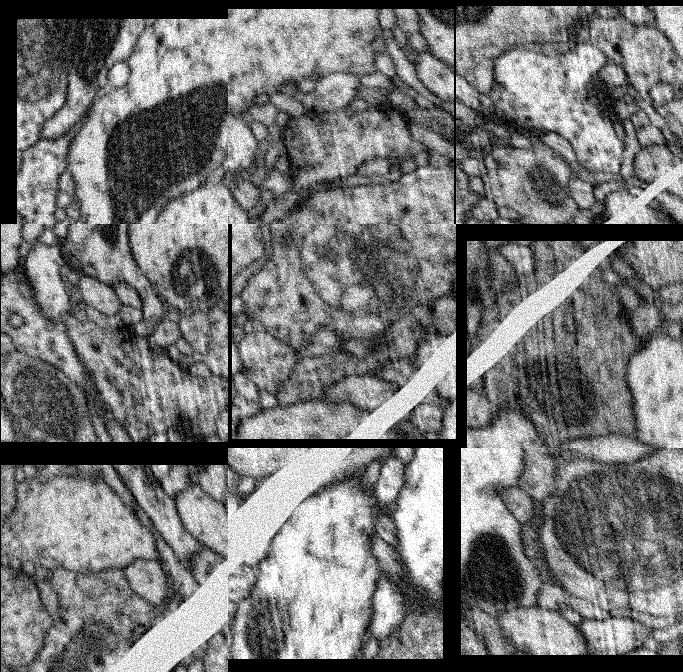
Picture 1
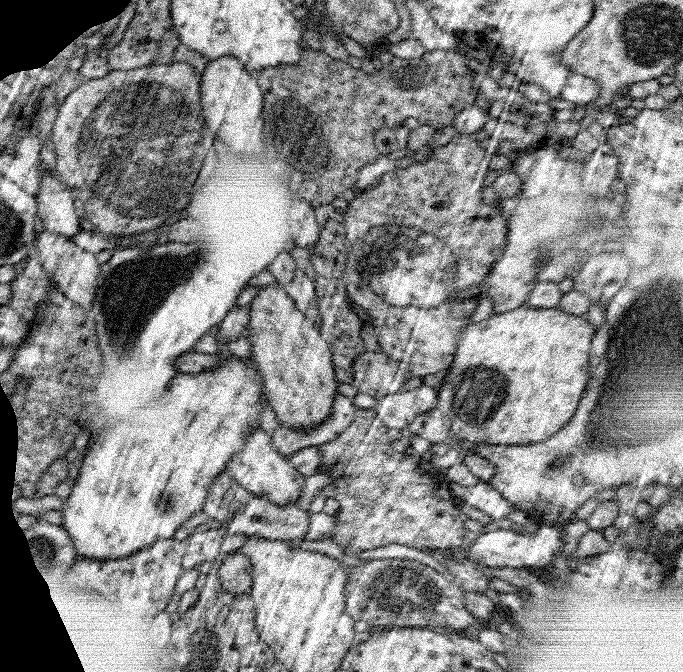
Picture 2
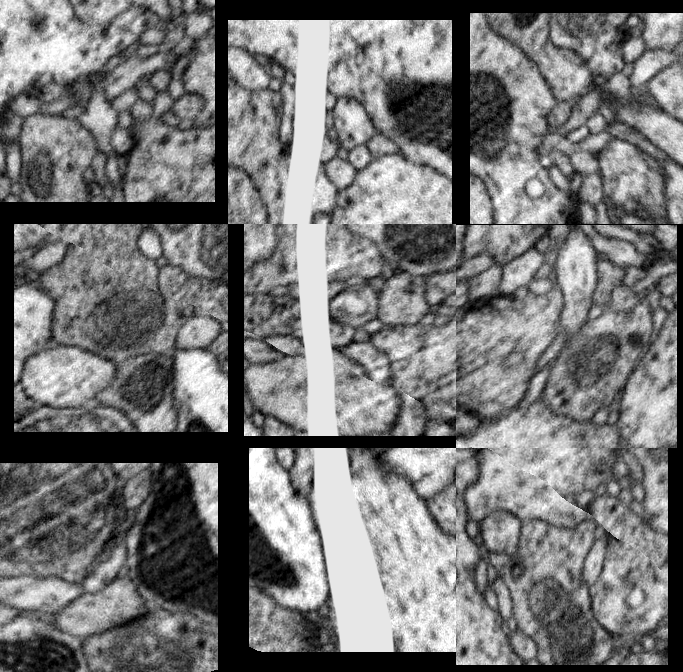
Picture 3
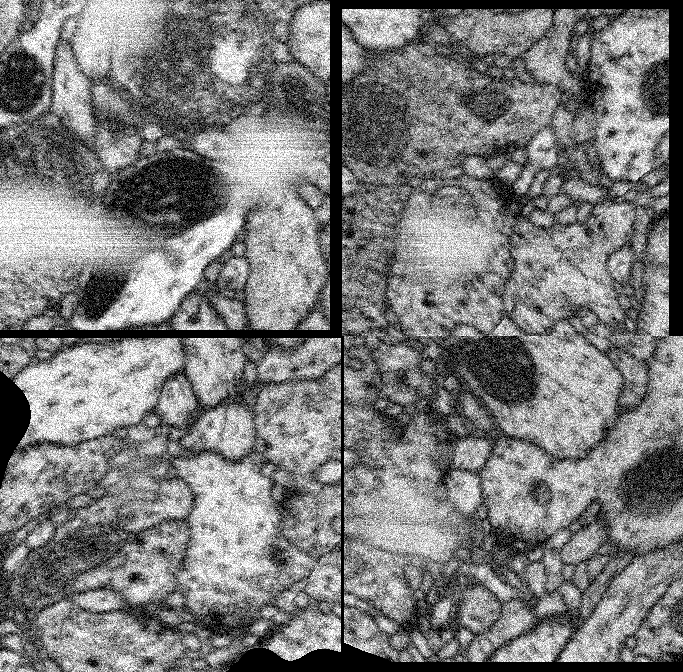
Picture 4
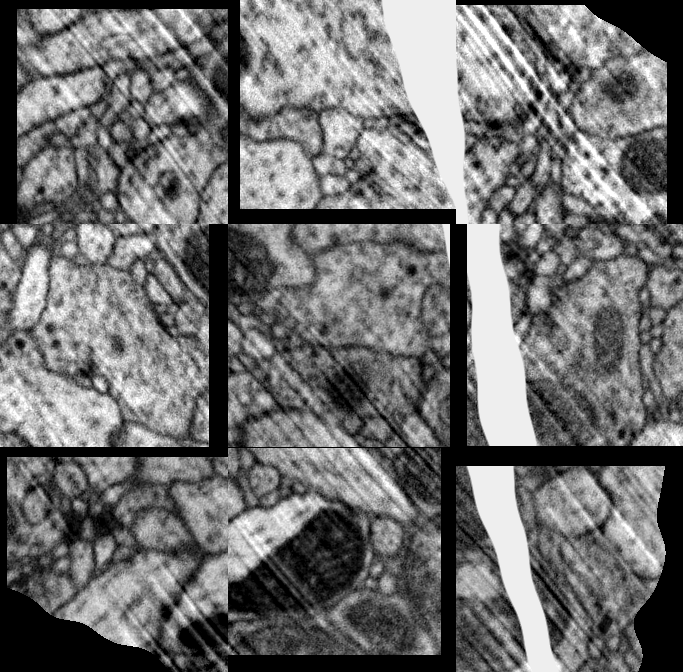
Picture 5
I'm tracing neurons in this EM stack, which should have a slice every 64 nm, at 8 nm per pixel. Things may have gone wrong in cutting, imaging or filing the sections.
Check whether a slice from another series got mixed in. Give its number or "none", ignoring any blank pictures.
none

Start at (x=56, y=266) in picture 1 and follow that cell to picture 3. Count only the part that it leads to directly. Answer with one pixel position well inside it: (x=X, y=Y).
(x=576, y=265)

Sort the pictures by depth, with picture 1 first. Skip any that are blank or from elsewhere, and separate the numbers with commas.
1, 2, 3, 4, 5

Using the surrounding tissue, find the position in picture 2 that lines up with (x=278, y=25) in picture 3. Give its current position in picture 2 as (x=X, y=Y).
(x=657, y=184)

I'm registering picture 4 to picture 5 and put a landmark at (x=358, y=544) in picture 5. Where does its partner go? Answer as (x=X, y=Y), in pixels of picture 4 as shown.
(x=196, y=168)

